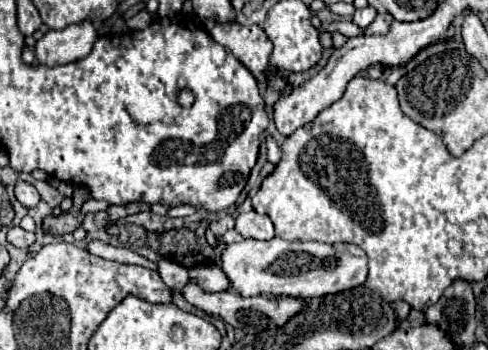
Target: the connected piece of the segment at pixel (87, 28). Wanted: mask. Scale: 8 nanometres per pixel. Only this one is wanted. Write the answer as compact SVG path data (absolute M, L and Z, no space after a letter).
M89 21L69 25L61 31L47 31L35 43L35 57L41 65L55 67L79 61L91 53L97 31Z

